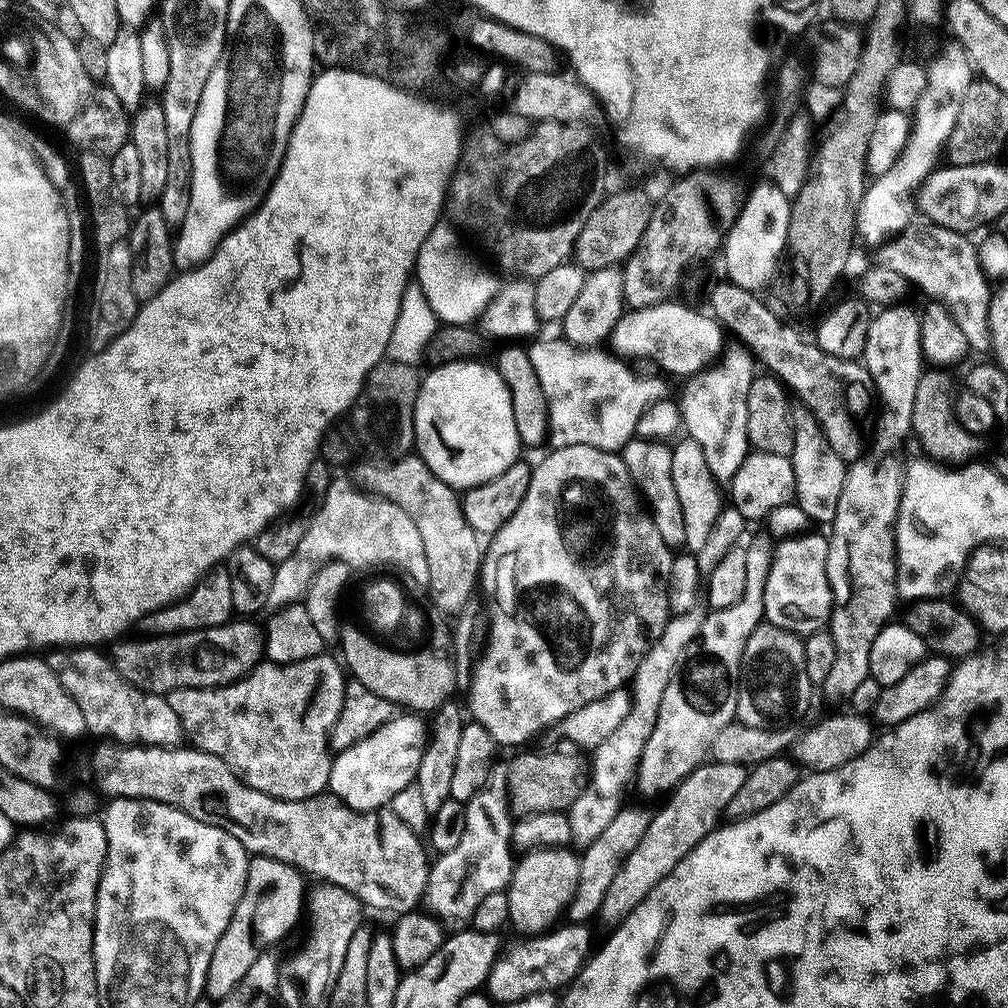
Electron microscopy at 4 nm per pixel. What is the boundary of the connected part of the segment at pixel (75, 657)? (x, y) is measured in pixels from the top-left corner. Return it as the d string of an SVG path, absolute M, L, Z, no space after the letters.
M76 646L71 650L52 650L47 653L46 659L50 670L56 672L56 676L62 682L66 694L78 702L78 710L82 710L84 727L89 733L96 736L104 736L109 741L117 744L142 744L153 748L170 748L181 743L184 731L178 722L178 716L174 710L170 710L170 702L161 693L147 692L141 688L136 688L128 684L118 674L118 670L113 666L111 659L104 656L103 651L92 646Z

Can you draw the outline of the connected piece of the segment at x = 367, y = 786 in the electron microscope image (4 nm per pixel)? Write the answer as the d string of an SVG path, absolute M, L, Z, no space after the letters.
M402 714L354 746L335 753L328 779L331 795L355 812L375 812L391 805L398 790L406 790L416 779L429 729L419 715Z

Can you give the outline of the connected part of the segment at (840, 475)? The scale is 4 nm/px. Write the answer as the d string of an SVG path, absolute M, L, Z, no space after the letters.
M800 410L794 416L794 450L791 454L791 462L794 466L794 486L796 487L795 503L812 520L824 526L831 525L838 510L838 498L842 498L842 486L846 482L848 464L834 454L834 446L826 438L826 434L820 429L820 423L816 417L807 410Z

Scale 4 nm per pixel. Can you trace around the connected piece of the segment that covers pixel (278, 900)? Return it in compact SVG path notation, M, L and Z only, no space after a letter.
M253 855L249 859L242 898L238 898L238 906L234 906L230 926L226 926L226 934L218 940L210 970L206 972L204 991L207 999L219 1002L227 998L238 982L246 978L250 966L258 962L262 953L269 951L270 946L276 946L272 944L278 943L295 926L306 904L303 879L299 868L278 858Z

